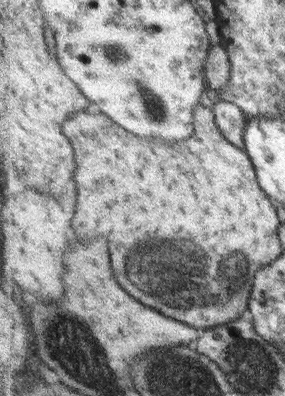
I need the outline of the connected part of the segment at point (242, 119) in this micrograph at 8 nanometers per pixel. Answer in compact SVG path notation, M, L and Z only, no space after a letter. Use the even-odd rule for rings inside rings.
M216 97L213 111L217 115L218 125L223 129L227 138L231 142L238 144L238 147L245 149L247 146L245 142L245 129L249 125L251 116L247 115L236 102Z

